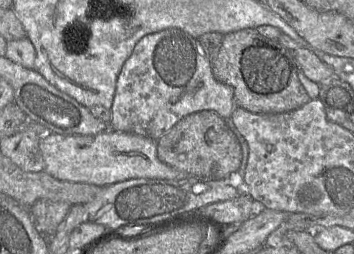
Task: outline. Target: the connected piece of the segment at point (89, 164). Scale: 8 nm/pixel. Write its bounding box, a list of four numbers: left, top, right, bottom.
[39,130,190,187]

